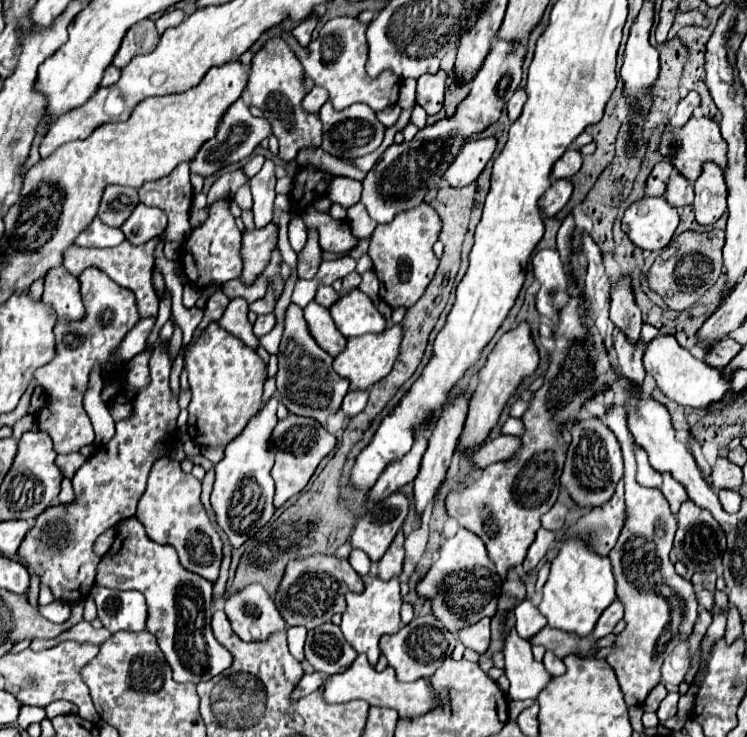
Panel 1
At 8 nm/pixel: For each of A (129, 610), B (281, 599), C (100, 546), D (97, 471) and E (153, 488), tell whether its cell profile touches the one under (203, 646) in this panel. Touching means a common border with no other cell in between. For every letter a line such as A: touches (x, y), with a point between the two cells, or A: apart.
A: touches (130, 589)
B: apart
C: touches (111, 543)
D: touches (95, 573)
E: touches (173, 548)

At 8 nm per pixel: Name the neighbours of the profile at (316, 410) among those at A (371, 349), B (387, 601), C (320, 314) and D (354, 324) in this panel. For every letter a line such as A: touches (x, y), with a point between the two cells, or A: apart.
A: touches (339, 375)
B: apart
C: touches (313, 335)
D: apart

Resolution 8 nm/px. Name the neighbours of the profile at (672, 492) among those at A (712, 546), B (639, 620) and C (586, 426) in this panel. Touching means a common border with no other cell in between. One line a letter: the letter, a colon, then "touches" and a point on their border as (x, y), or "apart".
A: touches (680, 506)
B: touches (667, 501)
C: apart

